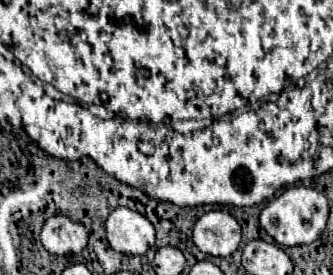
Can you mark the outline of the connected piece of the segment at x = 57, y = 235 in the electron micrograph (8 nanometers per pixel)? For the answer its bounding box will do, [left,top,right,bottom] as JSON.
[41,214,87,254]

